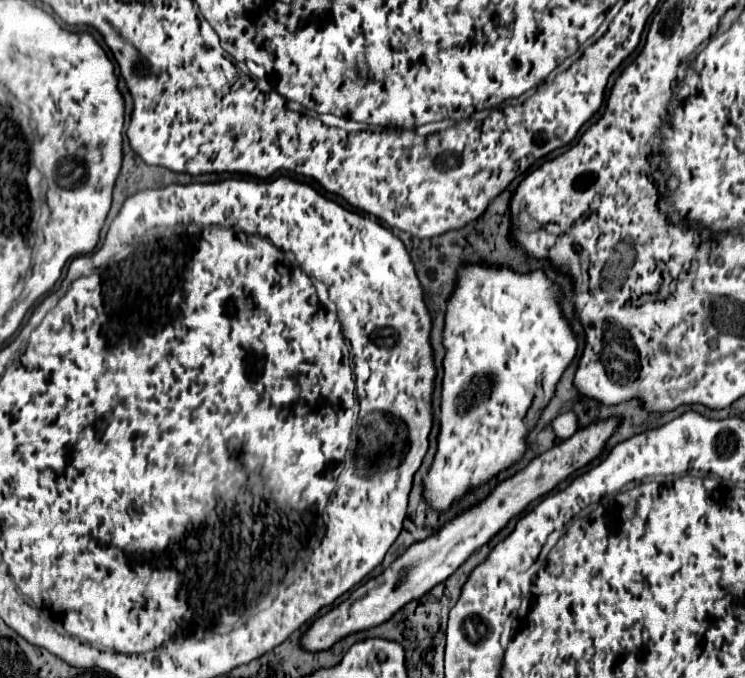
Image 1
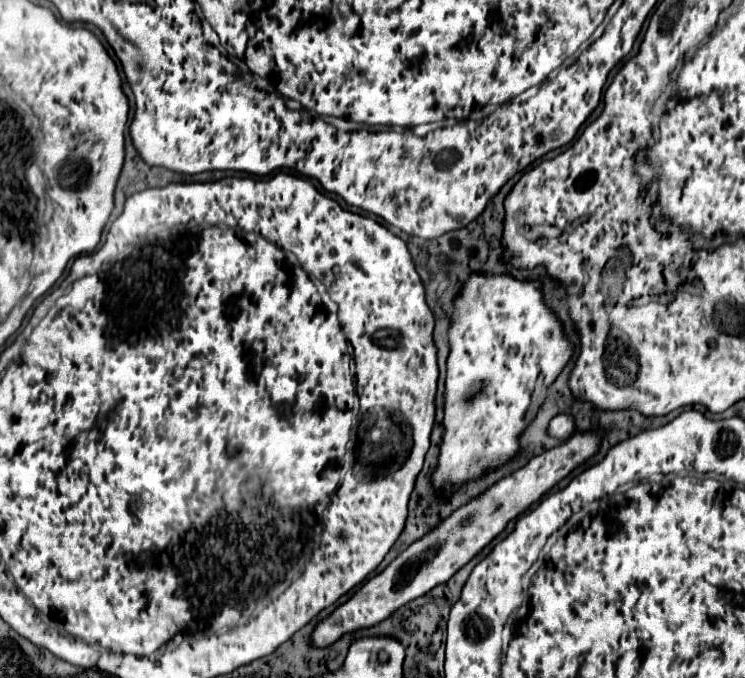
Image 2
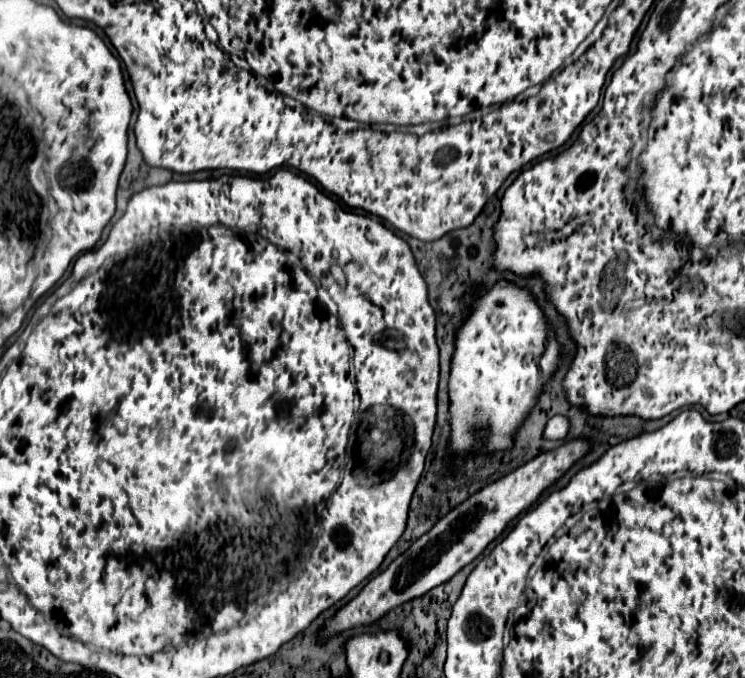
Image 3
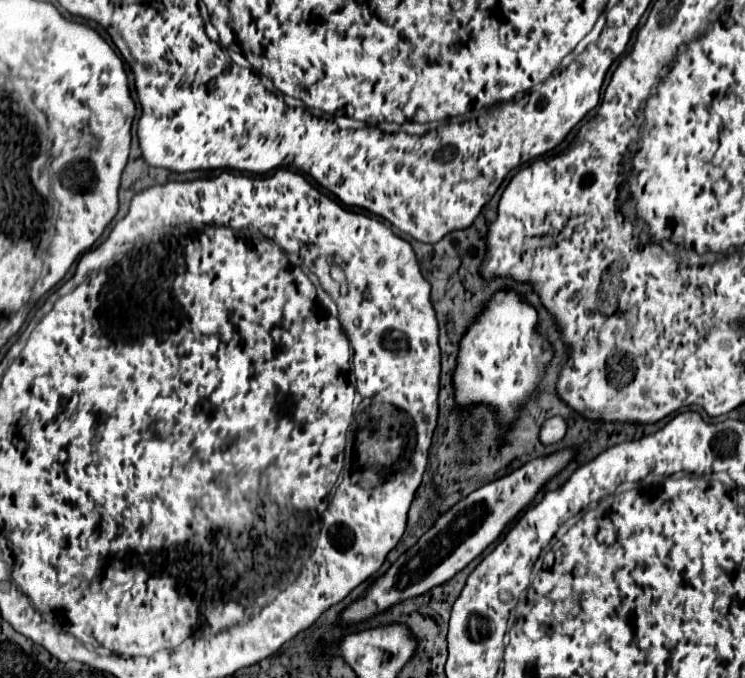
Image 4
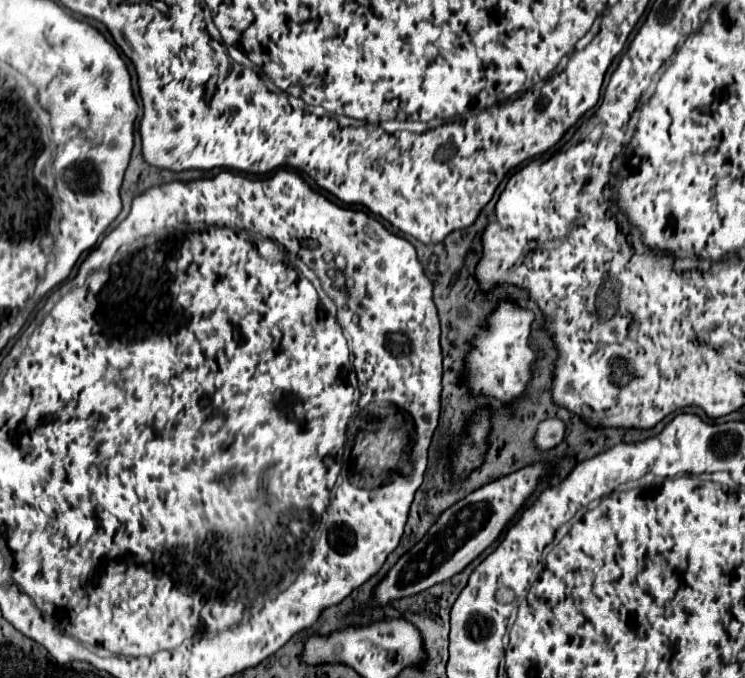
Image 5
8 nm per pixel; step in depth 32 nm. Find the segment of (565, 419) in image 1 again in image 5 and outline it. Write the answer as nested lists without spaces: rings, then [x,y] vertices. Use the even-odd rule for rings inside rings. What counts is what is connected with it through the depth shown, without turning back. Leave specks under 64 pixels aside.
[[[548,418],[548,420],[542,420],[538,424],[538,430],[534,434],[534,446],[536,450],[552,450],[554,446],[558,446],[564,438],[564,422],[558,420],[558,418]]]

